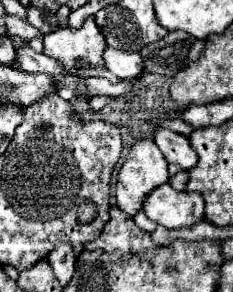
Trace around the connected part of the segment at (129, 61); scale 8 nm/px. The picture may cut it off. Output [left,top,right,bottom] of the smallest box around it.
[104,49,144,79]

